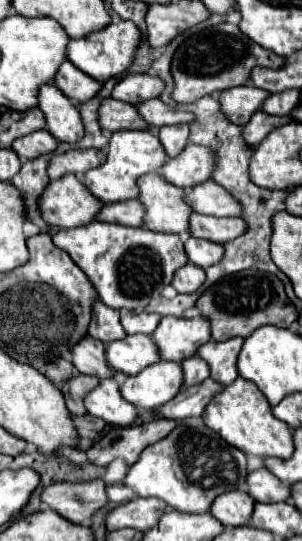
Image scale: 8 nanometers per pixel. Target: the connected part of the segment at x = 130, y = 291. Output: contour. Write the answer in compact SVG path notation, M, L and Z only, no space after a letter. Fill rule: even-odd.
M92 221L82 227L60 229L52 235L52 241L88 275L100 301L112 309L144 309L152 299L160 297L162 287L172 283L174 273L188 263L180 235L156 233L144 227Z

